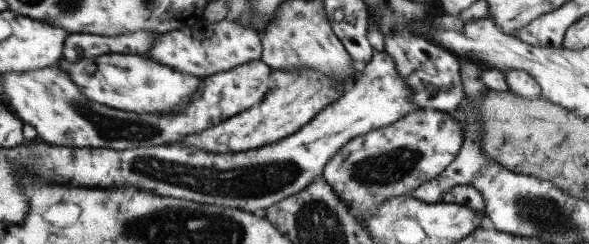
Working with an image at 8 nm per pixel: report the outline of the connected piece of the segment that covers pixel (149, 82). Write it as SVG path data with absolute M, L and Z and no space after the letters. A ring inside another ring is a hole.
M116 53L94 57L94 59L80 59L64 67L62 71L70 77L70 81L74 81L74 85L86 99L109 108L114 107L114 109L134 113L166 111L166 115L169 115L170 109L177 112L180 106L189 104L201 84L198 77L182 75L178 71L172 71L164 65L158 65L154 61L148 61L136 55L116 55ZM102 67L108 67L108 71L116 71L116 83L110 85L106 81Z

